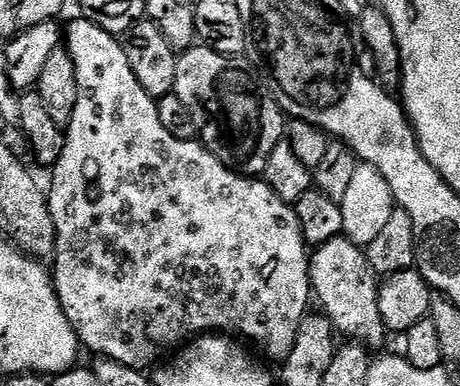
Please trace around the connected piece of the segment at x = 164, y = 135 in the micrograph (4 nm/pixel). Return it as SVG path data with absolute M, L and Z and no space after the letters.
M76 16L76 19L74 19L69 26L66 26L66 49L70 52L70 56L74 60L74 68L80 81L78 84L78 108L74 108L74 116L66 128L66 148L62 152L58 164L51 167L52 187L49 185L46 193L48 195L50 216L54 220L54 228L56 229L56 256L54 259L54 265L56 265L56 270L54 266L56 295L62 304L62 308L66 312L66 316L72 322L74 332L80 337L81 343L83 343L87 349L89 346L94 352L93 355L113 358L115 362L121 362L124 366L148 368L151 362L157 361L156 363L159 363L161 361L159 358L162 357L163 354L169 353L168 355L171 355L181 344L187 343L197 336L203 336L213 332L223 332L228 336L239 336L241 339L249 338L250 341L257 342L257 344L276 361L276 364L283 363L284 358L290 356L290 348L294 348L294 340L298 336L304 315L309 313L310 306L308 306L308 301L313 301L314 298L312 281L310 280L310 272L308 271L310 247L302 236L302 228L298 224L298 216L296 215L295 209L293 209L289 203L283 202L263 180L257 180L255 177L245 176L236 173L235 170L229 170L227 166L224 166L208 151L207 146L201 144L199 141L187 142L186 140L178 140L174 136L170 136L170 132L166 132L166 128L162 128L162 120L158 120L157 99L151 98L146 92L146 88L142 88L142 84L138 84L138 76L134 76L134 68L130 68L130 60L126 60L126 52L124 51L123 45L118 41L117 35L98 28L98 24L94 24L88 18Z

